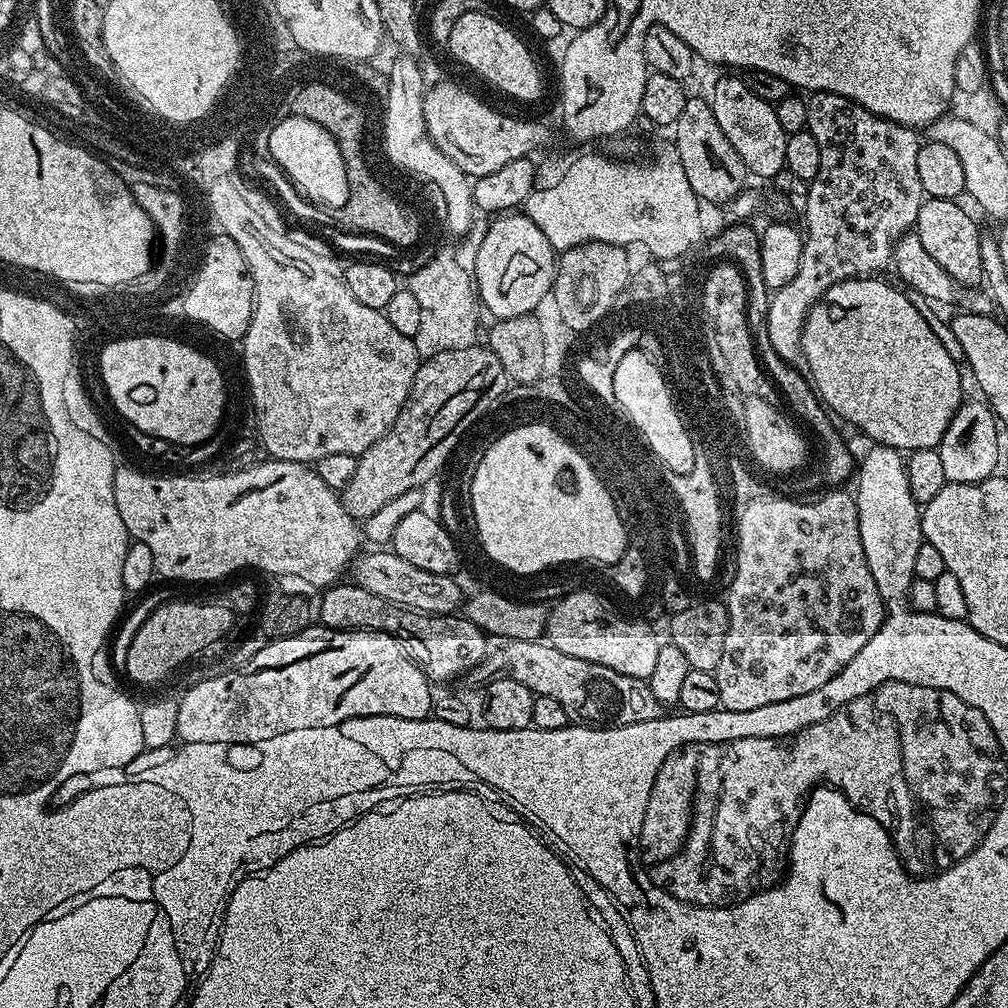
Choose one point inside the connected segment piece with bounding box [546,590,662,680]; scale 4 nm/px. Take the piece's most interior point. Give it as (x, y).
(577, 624)

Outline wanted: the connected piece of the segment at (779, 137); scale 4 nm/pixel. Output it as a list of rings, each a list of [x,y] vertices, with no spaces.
[[[724,74],[720,81],[712,88],[710,103],[714,110],[714,118],[718,118],[718,126],[722,126],[722,134],[730,138],[730,146],[738,150],[738,158],[748,168],[753,177],[765,176],[771,178],[785,168],[786,142],[789,133],[782,130],[778,123],[775,107],[768,104],[758,94],[754,94],[749,81],[739,80],[739,75]]]

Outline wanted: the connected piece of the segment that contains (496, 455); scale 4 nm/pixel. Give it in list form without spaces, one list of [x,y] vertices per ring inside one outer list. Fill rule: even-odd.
[[[537,422],[534,424],[518,425],[517,428],[510,429],[504,435],[498,437],[486,450],[485,456],[478,462],[477,469],[474,470],[471,496],[476,500],[478,528],[483,533],[483,540],[486,545],[486,554],[488,555],[489,561],[494,562],[500,559],[502,564],[540,566],[544,570],[548,570],[550,569],[552,560],[556,564],[576,564],[579,560],[600,562],[604,558],[616,558],[617,560],[622,558],[625,543],[622,540],[622,533],[620,532],[620,520],[614,518],[611,513],[612,504],[610,503],[610,494],[606,490],[606,486],[601,480],[599,473],[592,469],[588,465],[588,462],[580,460],[582,454],[572,452],[569,444],[570,441],[566,436],[553,427],[551,423]]]

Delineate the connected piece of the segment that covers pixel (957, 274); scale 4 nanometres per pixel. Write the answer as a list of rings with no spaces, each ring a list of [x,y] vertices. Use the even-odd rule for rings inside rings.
[[[925,199],[918,210],[914,231],[920,235],[922,246],[926,246],[930,258],[938,262],[960,284],[976,286],[981,283],[983,268],[979,242],[982,232],[976,229],[972,216],[956,200]]]

